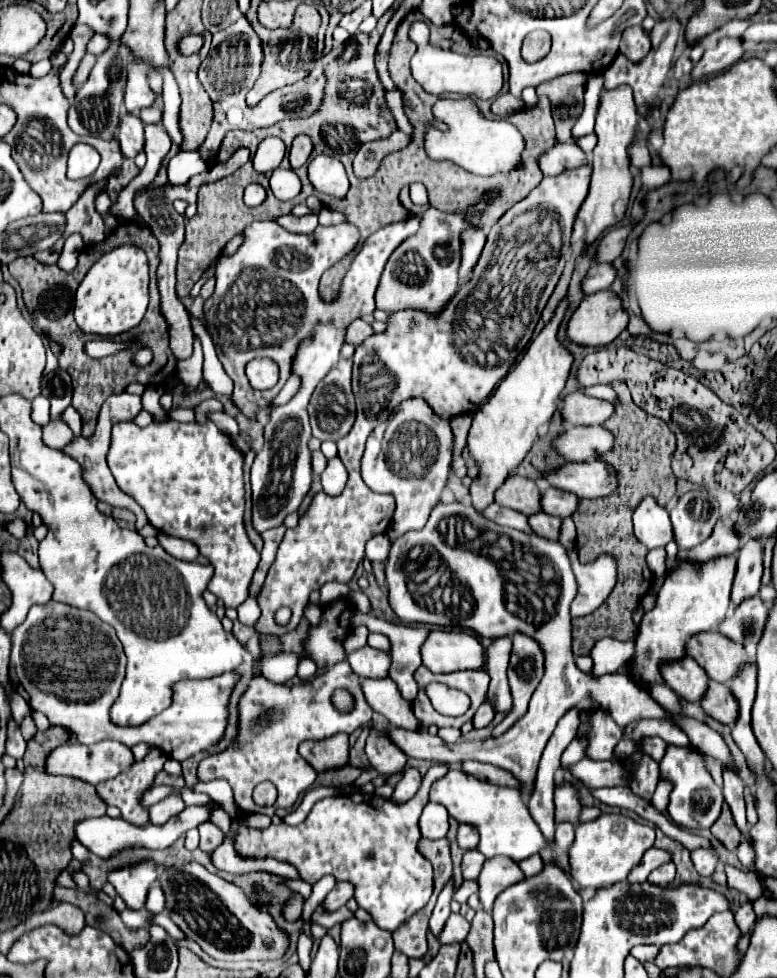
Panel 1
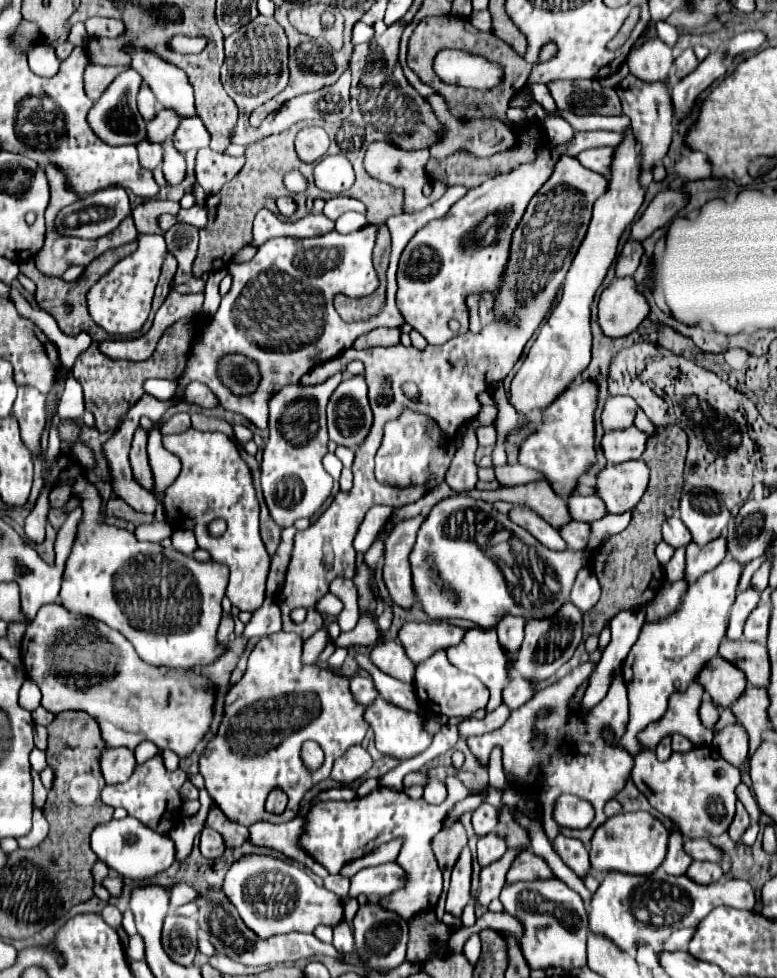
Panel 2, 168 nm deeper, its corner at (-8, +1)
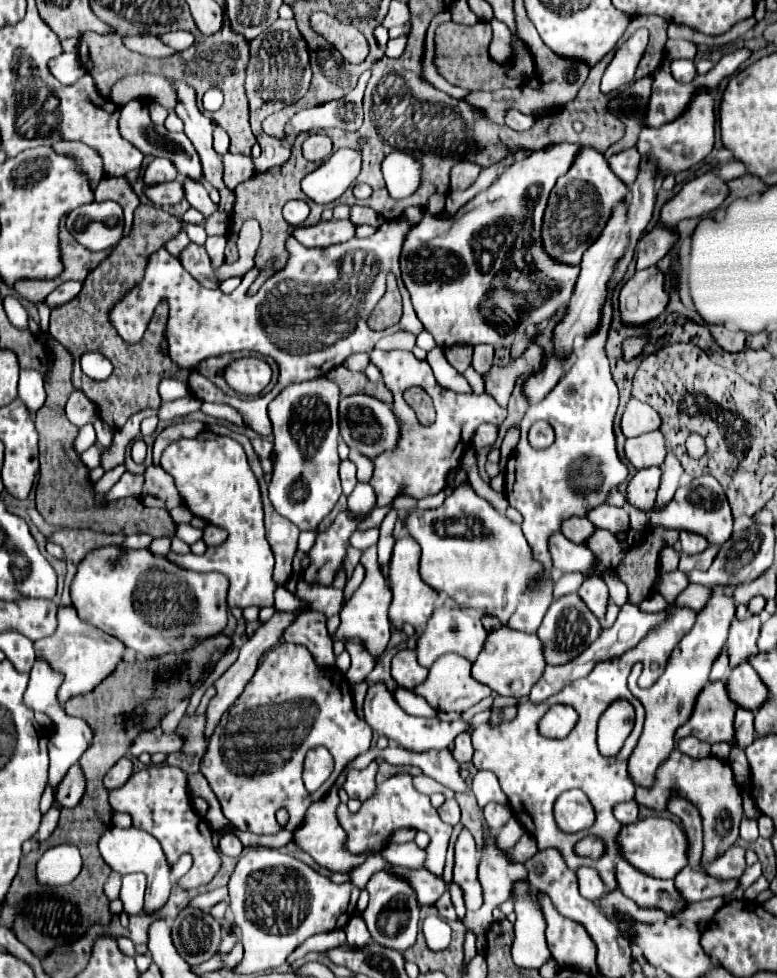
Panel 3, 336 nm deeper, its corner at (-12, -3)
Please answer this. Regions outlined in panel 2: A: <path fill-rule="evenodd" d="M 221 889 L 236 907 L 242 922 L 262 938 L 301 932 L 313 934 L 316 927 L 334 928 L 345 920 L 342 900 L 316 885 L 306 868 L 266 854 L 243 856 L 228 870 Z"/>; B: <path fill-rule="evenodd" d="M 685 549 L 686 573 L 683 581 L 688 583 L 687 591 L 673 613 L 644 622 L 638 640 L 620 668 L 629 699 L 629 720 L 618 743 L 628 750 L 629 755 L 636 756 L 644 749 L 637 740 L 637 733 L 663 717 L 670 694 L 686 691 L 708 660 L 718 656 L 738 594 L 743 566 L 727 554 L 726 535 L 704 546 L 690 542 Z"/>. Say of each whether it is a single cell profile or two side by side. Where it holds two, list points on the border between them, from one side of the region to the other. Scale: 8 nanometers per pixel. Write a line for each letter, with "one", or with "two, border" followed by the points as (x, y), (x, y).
A: one
B: two, border (727, 554), (718, 565), (704, 572), (688, 584)

